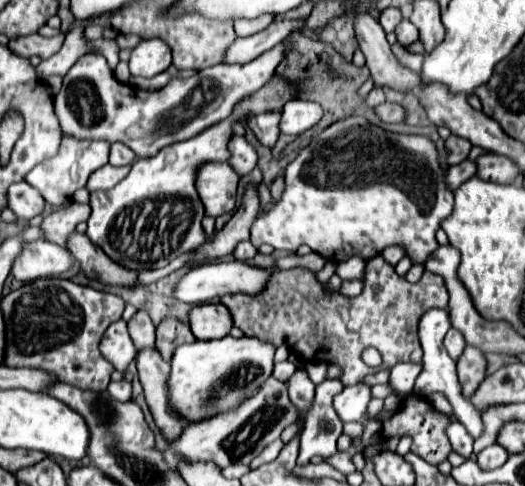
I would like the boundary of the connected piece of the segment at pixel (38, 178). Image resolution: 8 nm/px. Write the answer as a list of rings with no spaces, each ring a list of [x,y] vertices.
[[[63,135],[59,153],[53,159],[47,159],[47,161],[39,163],[35,169],[31,169],[25,177],[25,181],[31,187],[35,187],[49,205],[61,207],[71,201],[71,197],[77,189],[85,187],[85,183],[93,171],[97,171],[99,167],[109,163],[109,147],[111,145],[105,141],[77,141],[73,137]]]

